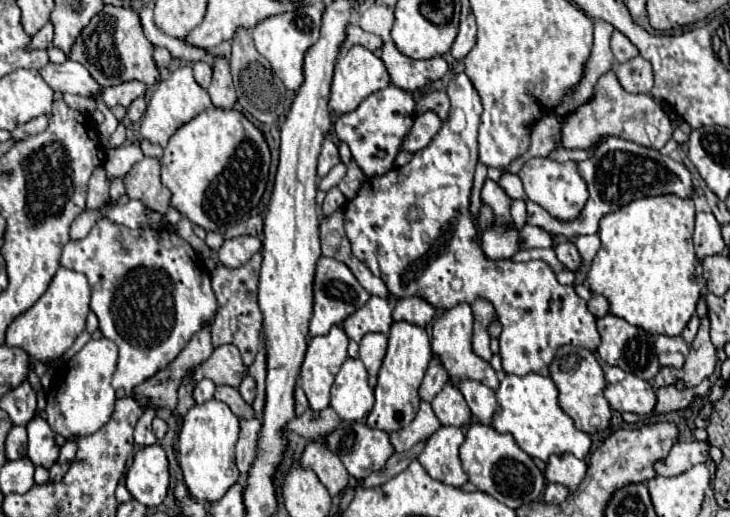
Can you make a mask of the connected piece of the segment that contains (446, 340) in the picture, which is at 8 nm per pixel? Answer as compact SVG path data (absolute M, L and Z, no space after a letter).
M467 303L445 309L433 323L433 337L431 337L433 357L443 361L443 365L449 373L449 381L453 385L457 385L463 379L471 379L471 381L479 381L479 383L483 383L483 385L487 385L489 389L495 391L499 387L501 379L505 377L505 373L495 371L485 359L475 355L475 351L471 347L471 327L473 327L473 313L471 313Z

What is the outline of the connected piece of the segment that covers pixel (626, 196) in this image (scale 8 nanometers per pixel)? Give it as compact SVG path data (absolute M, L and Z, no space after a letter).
M605 141L595 151L593 159L587 159L579 163L581 175L587 181L589 187L589 199L579 215L579 223L557 223L549 213L545 213L537 203L527 203L527 223L537 225L553 235L593 235L599 231L599 219L605 213L613 213L627 205L629 201L635 201L637 197L657 195L657 193L677 193L679 197L691 197L693 195L693 181L685 165L673 161L671 157L661 155L655 149L645 149L639 145L633 145L631 141Z

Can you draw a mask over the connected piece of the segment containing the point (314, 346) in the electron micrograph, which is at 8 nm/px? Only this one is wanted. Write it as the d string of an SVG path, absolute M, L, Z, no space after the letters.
M333 327L327 335L309 341L299 377L311 411L329 407L329 389L347 359L347 343L349 339L341 327Z

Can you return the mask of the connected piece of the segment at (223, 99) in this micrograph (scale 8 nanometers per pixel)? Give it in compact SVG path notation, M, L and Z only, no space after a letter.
M221 55L213 57L213 81L209 87L209 95L211 95L213 105L223 107L223 109L233 109L237 101L231 73L229 73L229 59Z

